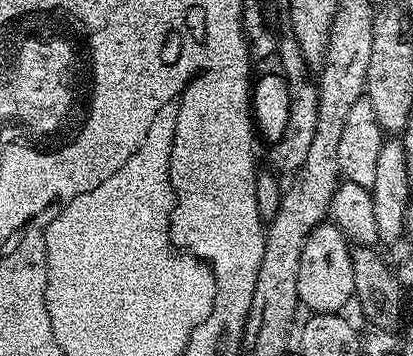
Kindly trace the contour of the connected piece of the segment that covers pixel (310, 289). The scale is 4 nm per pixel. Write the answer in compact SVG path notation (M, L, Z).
M327 220L319 224L304 240L304 248L300 252L299 271L296 272L296 292L298 301L307 311L315 314L337 314L346 301L354 298L354 277L352 276L352 260L350 259L351 243L346 235L338 231L333 221Z

